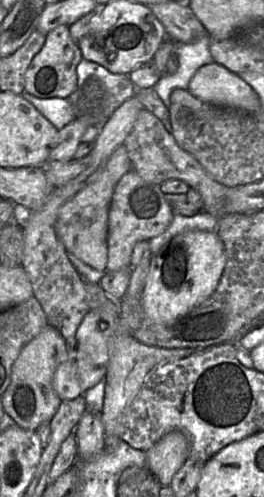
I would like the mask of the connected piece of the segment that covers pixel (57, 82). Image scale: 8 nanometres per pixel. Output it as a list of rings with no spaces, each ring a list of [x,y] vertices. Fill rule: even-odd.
[[[59,25],[46,35],[41,50],[31,60],[24,75],[24,91],[38,98],[68,98],[77,87],[77,66],[82,53],[71,38],[69,27]]]

